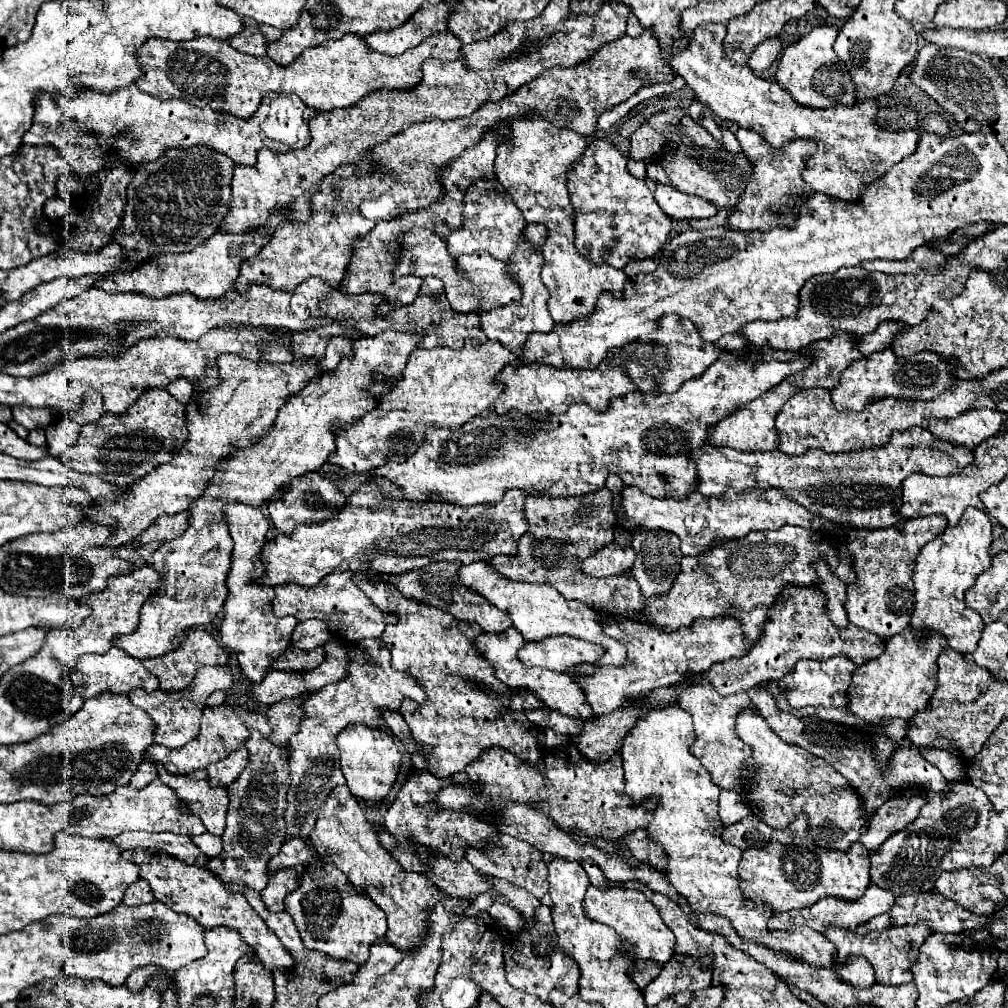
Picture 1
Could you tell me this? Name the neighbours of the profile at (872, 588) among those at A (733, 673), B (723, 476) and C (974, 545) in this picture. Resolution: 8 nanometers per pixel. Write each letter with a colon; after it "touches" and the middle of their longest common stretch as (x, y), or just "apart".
A: touches (867, 630)
B: touches (877, 528)
C: touches (913, 573)

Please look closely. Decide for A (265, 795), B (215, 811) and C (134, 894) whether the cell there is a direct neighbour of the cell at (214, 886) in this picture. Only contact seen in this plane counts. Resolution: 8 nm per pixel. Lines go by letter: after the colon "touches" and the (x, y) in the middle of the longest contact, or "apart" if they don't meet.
A: touches (222, 880)
B: apart
C: touches (148, 886)

